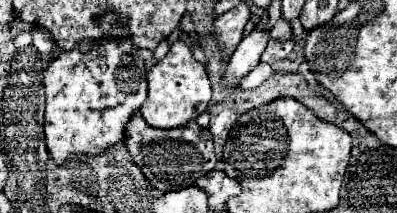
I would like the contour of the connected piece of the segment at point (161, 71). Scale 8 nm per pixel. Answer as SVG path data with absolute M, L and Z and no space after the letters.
M180 39L170 47L168 55L148 71L146 81L148 81L148 97L142 103L140 113L144 121L156 129L184 127L188 121L196 119L206 111L206 105L212 95L210 79L204 71L204 65L200 65L194 59L190 47Z

